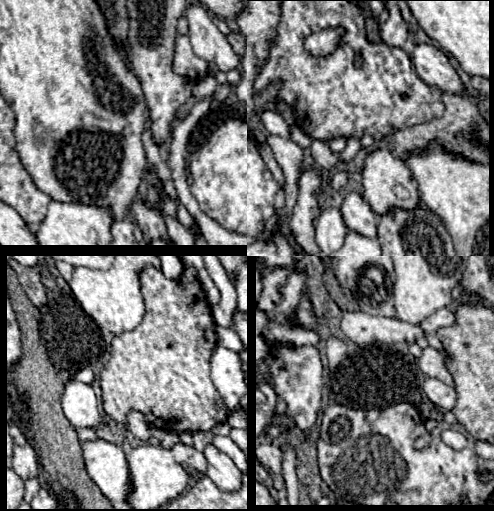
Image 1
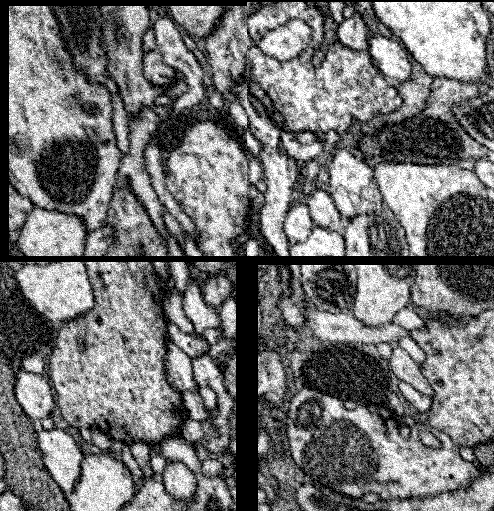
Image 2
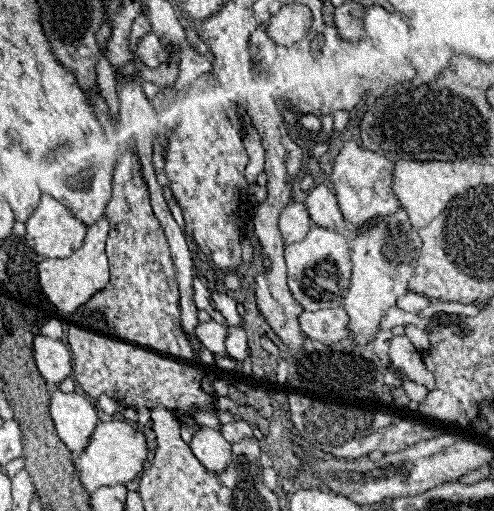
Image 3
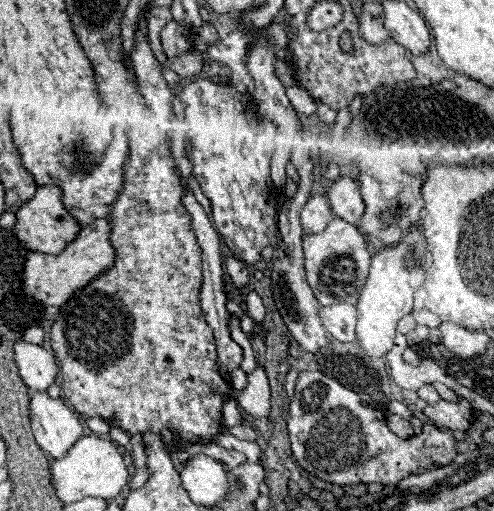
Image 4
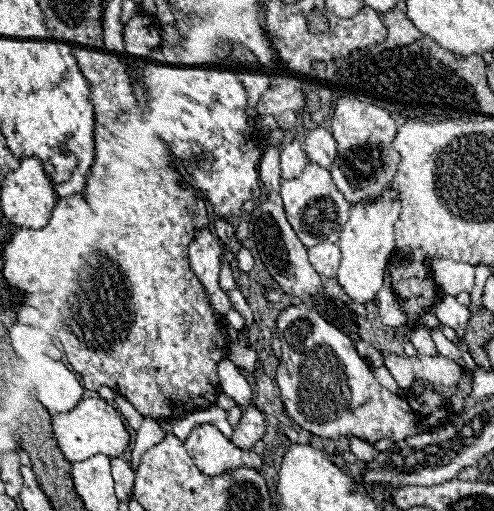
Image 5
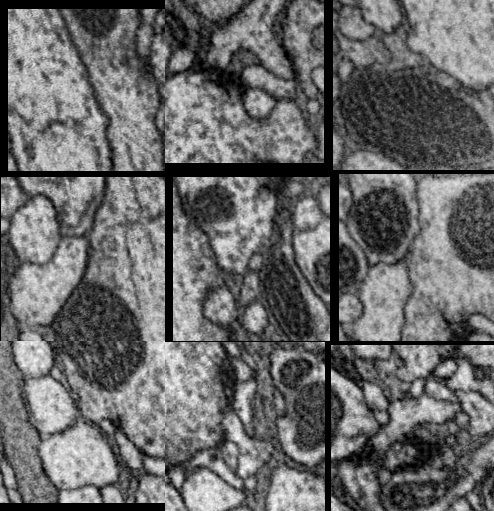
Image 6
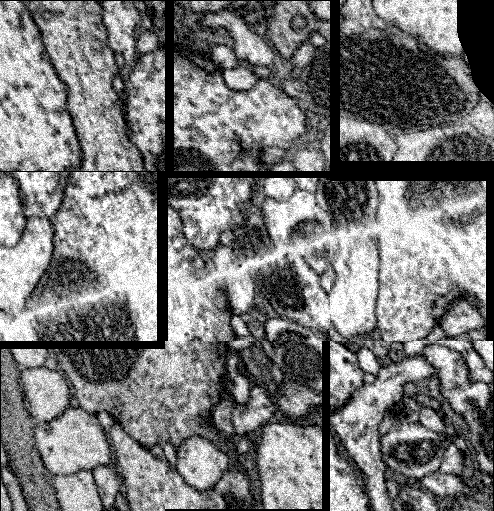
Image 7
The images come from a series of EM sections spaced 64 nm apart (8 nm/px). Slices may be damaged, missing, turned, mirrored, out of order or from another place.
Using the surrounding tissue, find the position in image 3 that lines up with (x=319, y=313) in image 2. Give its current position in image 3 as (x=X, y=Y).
(x=307, y=311)

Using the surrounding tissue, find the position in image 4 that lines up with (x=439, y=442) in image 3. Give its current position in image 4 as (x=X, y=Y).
(x=431, y=478)

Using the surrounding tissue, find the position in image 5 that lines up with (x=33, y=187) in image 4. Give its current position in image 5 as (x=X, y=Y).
(x=16, y=157)

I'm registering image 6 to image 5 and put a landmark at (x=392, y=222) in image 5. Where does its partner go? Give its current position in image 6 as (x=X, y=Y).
(x=409, y=272)

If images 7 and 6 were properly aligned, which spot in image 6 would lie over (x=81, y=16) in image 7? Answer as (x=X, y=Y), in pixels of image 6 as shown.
(x=129, y=50)

